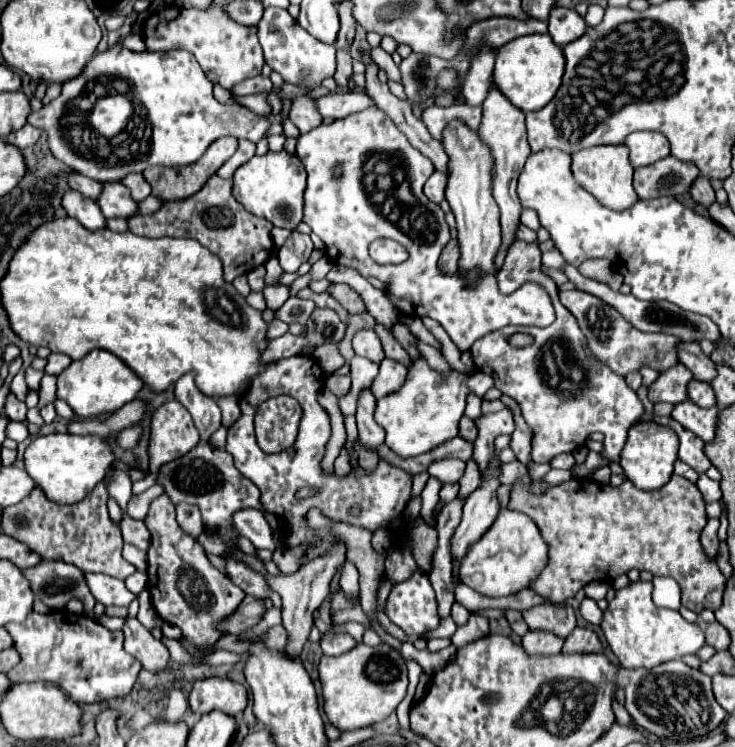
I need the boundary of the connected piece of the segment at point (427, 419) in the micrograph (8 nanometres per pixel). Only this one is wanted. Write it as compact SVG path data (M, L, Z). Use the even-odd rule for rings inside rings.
M418 356L408 366L404 384L394 392L376 402L376 422L386 430L386 444L404 458L424 454L442 442L458 436L458 422L464 416L466 396L484 396L494 386L494 380L476 370L472 376L450 368L448 374L432 370L424 356Z

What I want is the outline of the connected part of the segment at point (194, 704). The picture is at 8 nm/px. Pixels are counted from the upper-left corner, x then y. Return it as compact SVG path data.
M204 678L196 680L190 692L192 712L208 714L212 710L222 710L230 716L240 716L246 708L248 696L246 688L228 678Z

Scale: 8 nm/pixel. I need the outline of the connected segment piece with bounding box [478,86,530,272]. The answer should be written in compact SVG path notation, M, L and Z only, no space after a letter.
M490 86L490 94L486 96L486 102L482 104L484 116L482 116L482 124L478 128L478 134L482 138L482 142L486 142L494 154L494 198L500 206L500 226L502 226L502 246L494 258L494 266L496 272L502 268L504 258L508 254L508 248L516 242L516 230L520 226L520 212L522 212L522 204L520 198L516 194L516 182L518 176L522 172L522 166L526 164L526 158L530 156L530 146L526 142L526 126L524 126L524 112L520 112L516 106L512 106L500 92L496 86Z

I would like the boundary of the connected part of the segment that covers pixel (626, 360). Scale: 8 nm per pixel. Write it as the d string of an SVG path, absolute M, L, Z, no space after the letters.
M580 290L560 292L560 302L576 316L580 330L588 338L588 348L592 350L592 354L598 356L602 362L606 362L618 374L628 374L632 370L640 370L644 364L650 368L656 368L658 372L678 364L678 360L676 360L678 338L670 338L668 334L638 332L612 306L606 306L592 294L586 294Z

